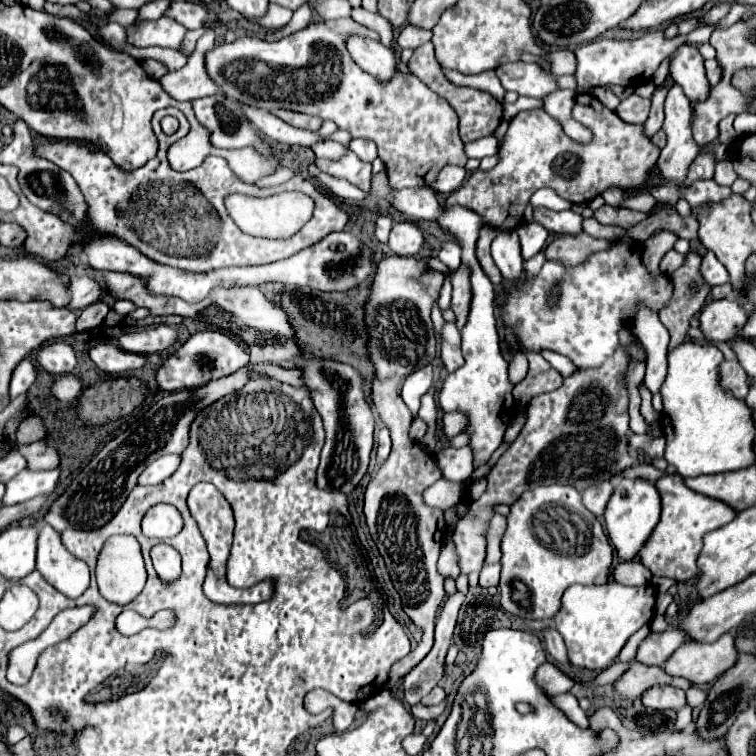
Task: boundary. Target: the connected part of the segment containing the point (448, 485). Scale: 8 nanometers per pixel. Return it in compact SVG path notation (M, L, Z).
M445 478L437 480L435 484L431 484L429 488L425 488L423 492L423 500L427 506L433 508L441 508L443 512L453 508L453 504L457 504L457 500L461 500L463 496L463 486L465 484L453 484Z

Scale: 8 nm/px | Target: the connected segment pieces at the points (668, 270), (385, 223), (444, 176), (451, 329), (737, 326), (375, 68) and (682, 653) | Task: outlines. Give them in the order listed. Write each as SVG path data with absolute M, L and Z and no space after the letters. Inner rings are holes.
M672 249L663 256L660 263L660 270L663 270L665 274L669 274L669 276L671 276L671 274L673 274L673 272L683 264L683 262L685 262L685 256Z
M379 215L376 220L375 238L381 244L387 244L393 219L387 215Z
M447 166L441 170L441 174L437 176L435 184L431 186L433 190L437 192L445 192L445 194L451 194L459 188L459 180L465 180L465 170L463 168L457 168L457 166Z
M445 322L441 330L441 362L449 372L453 372L453 368L459 368L463 364L461 334L455 322Z
M713 300L699 316L701 332L711 342L729 342L745 326L747 314L735 300Z
M351 36L347 40L349 54L353 60L371 76L377 78L377 82L385 84L389 82L397 72L397 58L395 50L389 46L383 46L379 40L363 38L363 36Z
M731 634L721 636L713 644L691 644L685 642L671 654L663 664L669 676L687 678L693 686L713 682L719 674L731 668L737 660L735 640Z

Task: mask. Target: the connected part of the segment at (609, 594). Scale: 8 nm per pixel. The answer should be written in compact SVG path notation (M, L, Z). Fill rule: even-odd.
M607 582L601 586L569 586L561 598L561 608L553 616L555 628L563 636L569 662L589 670L605 670L617 660L631 634L653 618L655 612L655 586L623 586Z

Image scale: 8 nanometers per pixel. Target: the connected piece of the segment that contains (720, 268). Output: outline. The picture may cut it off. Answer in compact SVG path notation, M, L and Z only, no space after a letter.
M707 252L703 262L701 262L701 274L705 276L705 280L711 284L711 286L717 286L717 284L725 284L729 282L729 272L725 270L725 266L717 260L717 256L713 252Z

